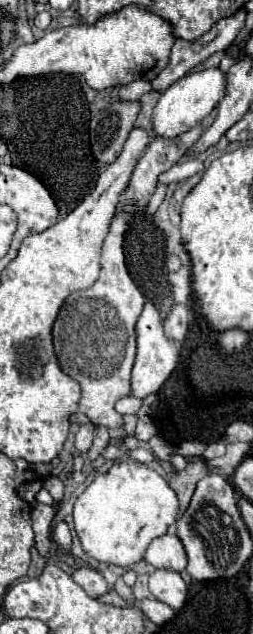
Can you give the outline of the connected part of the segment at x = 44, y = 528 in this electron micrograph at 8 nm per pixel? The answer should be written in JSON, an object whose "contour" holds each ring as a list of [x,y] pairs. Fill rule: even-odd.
{"contour":[[[39,502],[33,504],[33,512],[31,512],[31,522],[33,522],[33,532],[35,532],[35,544],[39,548],[41,554],[49,554],[49,524],[55,516],[57,508],[55,506],[43,506]]]}

